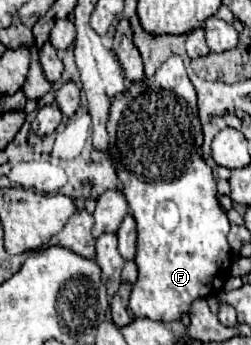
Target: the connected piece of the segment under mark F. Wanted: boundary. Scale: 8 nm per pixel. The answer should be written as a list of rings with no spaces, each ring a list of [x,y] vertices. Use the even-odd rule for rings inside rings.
[[[170,56],[158,68],[154,78],[132,84],[124,94],[116,96],[110,110],[108,134],[110,158],[122,182],[126,202],[138,224],[138,252],[134,258],[138,266],[138,282],[132,286],[128,310],[136,318],[150,318],[168,324],[178,320],[180,314],[186,314],[196,298],[220,292],[224,282],[230,278],[228,272],[232,266],[232,250],[226,240],[230,222],[218,204],[212,170],[200,156],[202,126],[198,120],[196,90],[186,76],[180,56]]]

